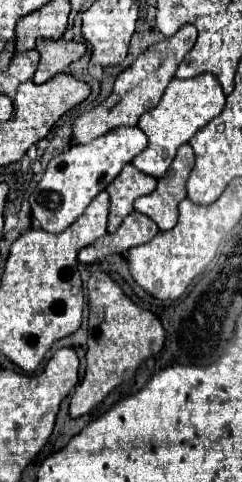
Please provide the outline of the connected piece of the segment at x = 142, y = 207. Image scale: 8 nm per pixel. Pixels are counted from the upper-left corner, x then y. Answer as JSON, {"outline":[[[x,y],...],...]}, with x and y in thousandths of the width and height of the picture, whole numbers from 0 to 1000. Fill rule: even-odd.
{"outline":[[[785,299],[736,307],[694,357],[653,373],[636,398],[554,415],[554,436],[628,452],[661,477],[711,477],[736,456],[736,423],[769,411],[769,373],[802,344]]]}

